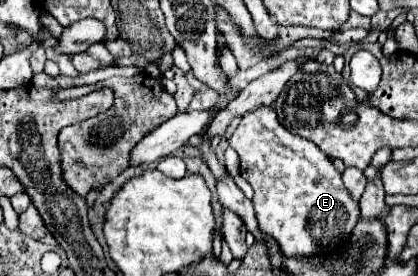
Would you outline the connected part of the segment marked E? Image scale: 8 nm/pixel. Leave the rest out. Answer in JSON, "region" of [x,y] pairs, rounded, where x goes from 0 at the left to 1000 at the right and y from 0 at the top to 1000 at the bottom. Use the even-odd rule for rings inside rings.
{"region":[[[648,388],[615,395],[610,409],[591,409],[577,424],[572,460],[553,496],[553,533],[572,554],[577,576],[577,634],[600,663],[610,707],[610,772],[620,822],[667,873],[682,931],[696,938],[734,938],[773,917],[792,917],[835,873],[849,815],[859,808],[859,728],[840,714],[825,685],[816,627],[801,612],[797,583],[744,511],[691,482],[667,438]]]}

